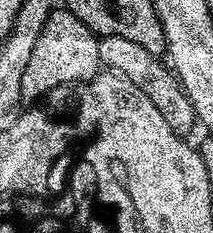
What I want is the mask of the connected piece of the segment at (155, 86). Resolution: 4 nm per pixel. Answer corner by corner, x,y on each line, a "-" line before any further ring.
123,36
100,38
98,52
101,67
107,68
111,73
126,76
126,80
130,80
130,84
136,85
144,95
150,96
154,108
158,108
158,112
162,112
162,120
166,120
166,124
170,124
170,128
176,134
188,136
192,129
197,129
196,113
186,92
180,87
176,75
157,55
142,48
142,44
134,44
134,40
125,40

